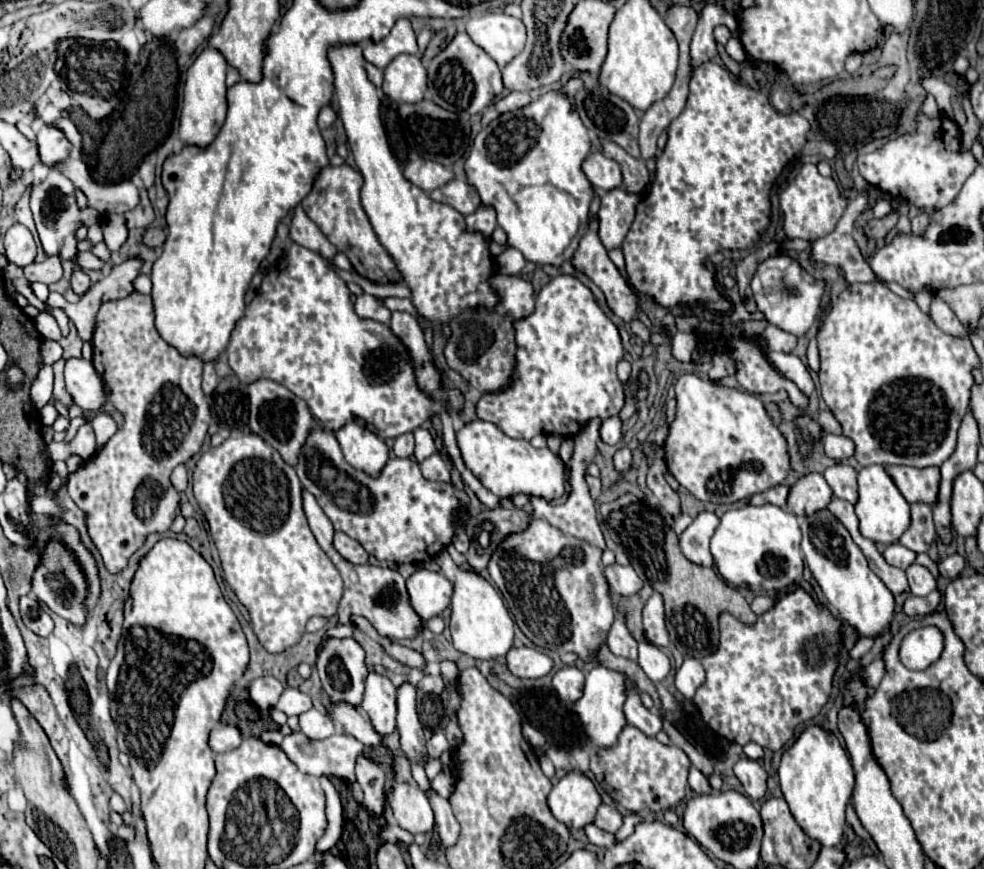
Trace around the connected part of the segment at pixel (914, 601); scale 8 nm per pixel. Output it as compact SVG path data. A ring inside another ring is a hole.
M933 590L929 596L925 598L919 598L919 596L909 596L905 600L905 606L903 606L903 612L907 616L927 616L931 612L937 610L937 604L941 600L941 592L939 590Z

